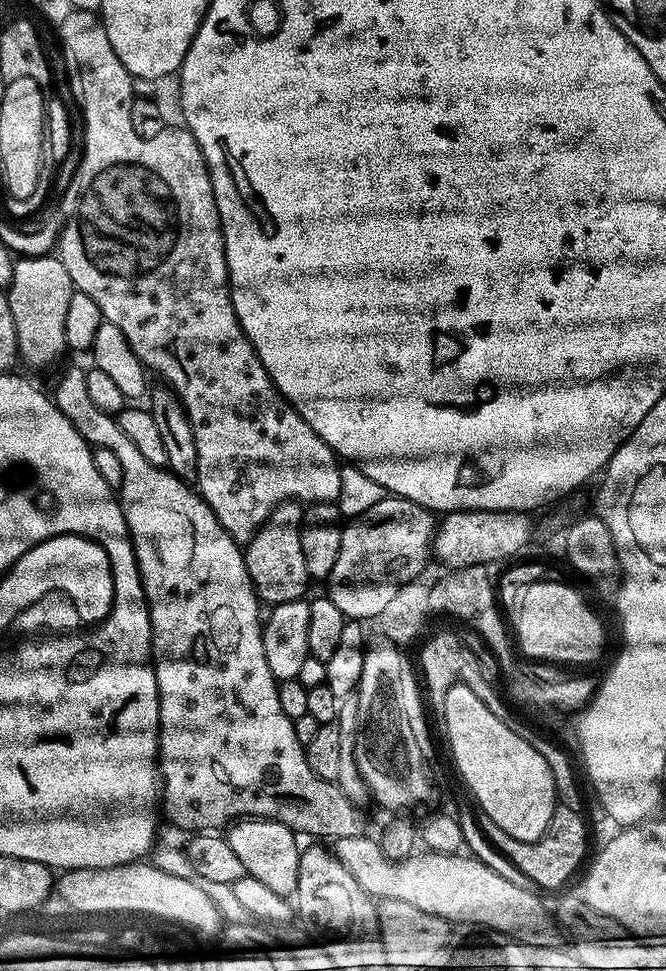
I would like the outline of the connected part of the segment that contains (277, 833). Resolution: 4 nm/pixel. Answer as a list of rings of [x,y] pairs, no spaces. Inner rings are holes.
[[[241,818],[227,829],[226,839],[230,850],[242,861],[245,873],[258,882],[270,886],[274,894],[291,897],[298,882],[298,862],[302,851],[297,833],[286,827],[282,822],[261,820],[259,818]]]

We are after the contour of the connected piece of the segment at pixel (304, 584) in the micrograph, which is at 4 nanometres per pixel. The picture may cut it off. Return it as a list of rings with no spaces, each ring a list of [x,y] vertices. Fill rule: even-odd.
[[[284,500],[270,514],[270,518],[264,520],[264,524],[254,534],[254,538],[247,541],[243,549],[246,570],[252,579],[252,585],[256,591],[256,599],[261,605],[271,606],[282,602],[294,602],[305,599],[310,577],[306,570],[306,561],[302,558],[302,538],[300,537],[300,527],[304,525],[304,514],[306,508],[301,501]]]

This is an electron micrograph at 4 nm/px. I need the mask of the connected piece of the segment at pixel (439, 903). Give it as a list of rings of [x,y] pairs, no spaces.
[[[370,836],[342,838],[334,844],[336,857],[342,866],[346,866],[346,870],[350,870],[350,874],[354,874],[358,886],[362,886],[368,896],[377,901],[410,902],[410,906],[456,926],[480,924],[484,928],[493,928],[529,949],[547,948],[555,941],[552,939],[558,933],[558,925],[553,913],[535,896],[537,893],[531,887],[523,883],[515,884],[502,873],[495,872],[490,865],[471,860],[465,854],[451,856],[424,850],[421,856],[411,854],[404,859],[392,859]]]

